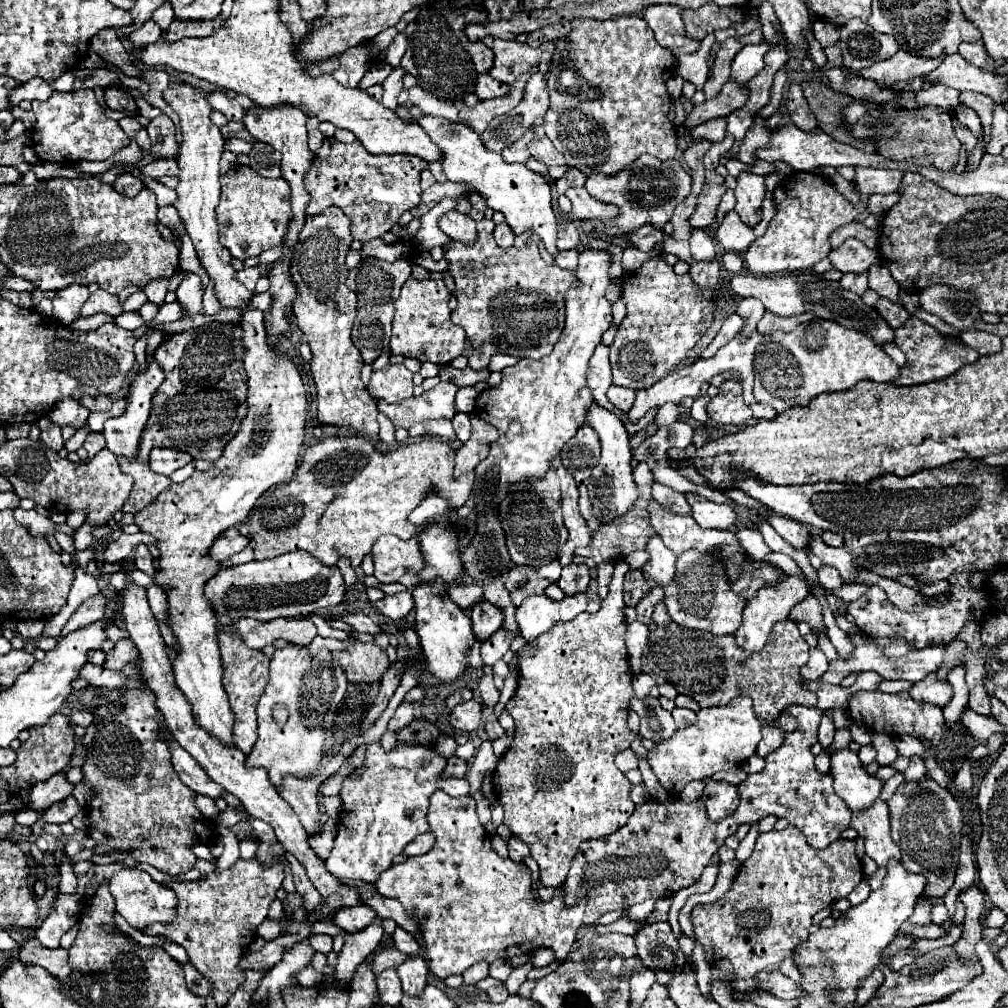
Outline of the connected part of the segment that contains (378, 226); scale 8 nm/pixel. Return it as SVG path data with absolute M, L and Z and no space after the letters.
M335 137L323 141L315 153L313 169L305 185L311 193L307 215L321 213L323 209L337 205L351 219L353 239L365 243L383 237L405 211L411 211L421 203L419 175L427 169L427 161L415 155L371 155L359 141L345 145Z

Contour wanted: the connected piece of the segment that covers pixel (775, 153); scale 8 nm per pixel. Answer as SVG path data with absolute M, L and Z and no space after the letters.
M785 123L779 129L773 131L773 141L771 147L767 149L759 149L757 157L763 161L785 161L789 163L795 171L811 171L815 167L821 165L833 165L833 167L843 167L843 165L851 165L851 167L871 167L871 155L867 155L865 151L853 147L853 145L845 145L839 143L837 139L829 137L829 133L815 129L815 131L801 131L799 127L795 127L793 123Z

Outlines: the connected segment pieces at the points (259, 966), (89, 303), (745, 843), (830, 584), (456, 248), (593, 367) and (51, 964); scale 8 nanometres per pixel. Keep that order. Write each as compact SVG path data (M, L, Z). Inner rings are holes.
M277 937L275 941L265 943L261 951L247 953L241 959L239 969L241 971L247 971L247 969L253 969L253 971L271 969L273 965L277 965L277 961L281 961L281 949L285 949L285 945L293 945L293 939L289 939L289 937Z
M97 289L95 293L91 293L91 297L85 301L83 309L81 309L81 315L87 317L87 315L93 315L93 313L109 313L109 315L121 315L123 313L123 307L121 307L121 301L117 299L117 295L111 295L111 293L105 293L105 289Z
M757 825L755 827L751 827L749 829L749 833L747 833L747 837L739 843L739 847L737 847L737 851L735 851L735 855L741 855L741 863L751 855L751 851L753 851L753 845L755 845L755 839L757 839L757 835L759 835L759 831L757 831Z
M823 565L819 571L817 571L817 577L819 577L819 583L825 587L825 589L839 589L843 585L841 581L841 575L837 573L837 569L829 567L829 565Z
M481 219L477 223L479 239L477 245L461 245L453 243L445 247L445 259L449 261L449 273L455 279L455 297L459 301L457 309L451 313L453 323L463 327L469 343L473 349L479 349L483 343L491 343L501 347L507 355L513 355L517 359L529 357L529 359L541 359L551 353L555 347L561 329L565 325L565 297L567 291L579 289L581 281L577 279L575 273L569 273L557 265L549 265L541 259L539 249L537 249L537 237L533 237L523 249L507 249L503 251L499 245L495 245L493 233L491 233L491 221Z
M599 343L597 347L595 347L595 353L593 353L593 357L589 359L589 367L587 367L587 385L589 385L589 389L591 389L591 393L593 393L593 399L601 405L601 407L605 407L605 409L609 409L609 411L615 411L619 417L621 417L621 421L625 421L625 413L621 413L619 409L613 409L613 405L609 405L609 401L607 401L607 389L611 387L611 367L609 367L609 357L607 357L607 353L609 353L609 349L607 349L607 345L603 345L603 343Z
M29 939L19 951L19 961L25 965L39 965L39 967L47 969L61 983L73 985L71 969L67 965L67 951L61 947L47 949L37 939ZM31 953L37 953L37 955L31 955Z

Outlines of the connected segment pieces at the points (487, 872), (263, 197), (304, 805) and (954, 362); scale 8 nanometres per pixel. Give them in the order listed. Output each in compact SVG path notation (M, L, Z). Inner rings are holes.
M437 789L431 795L427 823L429 831L437 837L433 849L425 855L409 857L403 863L391 865L385 873L381 873L375 887L381 895L399 899L407 915L419 923L421 939L429 957L429 971L437 979L461 975L467 967L479 961L493 963L495 959L509 959L521 953L531 953L537 947L551 947L555 951L555 960L560 962L565 963L569 959L575 935L583 925L585 905L567 909L561 889L555 889L553 901L535 903L531 893L531 871L525 863L515 863L509 857L503 859L491 849L491 839L477 821L473 797L451 797Z
M233 165L229 169L227 175L221 177L221 201L217 205L217 223L219 223L219 243L225 245L229 249L229 253L241 261L249 259L249 257L259 257L263 251L273 249L277 245L281 245L283 241L283 233L285 233L285 225L289 223L289 185L283 177L277 179L267 179L267 177L259 177L251 167L247 165Z
M313 775L309 779L297 779L289 777L285 781L285 789L277 789L279 795L293 807L293 811L299 815L299 821L307 835L317 835L321 831L319 823L319 785L323 783L321 775Z
M909 317L909 321L901 329L895 329L895 345L907 355L907 365L901 369L903 373L897 381L899 385L919 385L919 383L937 381L937 379L953 375L963 365L977 361L977 357L973 357L975 351L971 347L945 341L939 331L935 331L931 325L919 321L917 317ZM901 337L907 337L907 339L901 341Z

